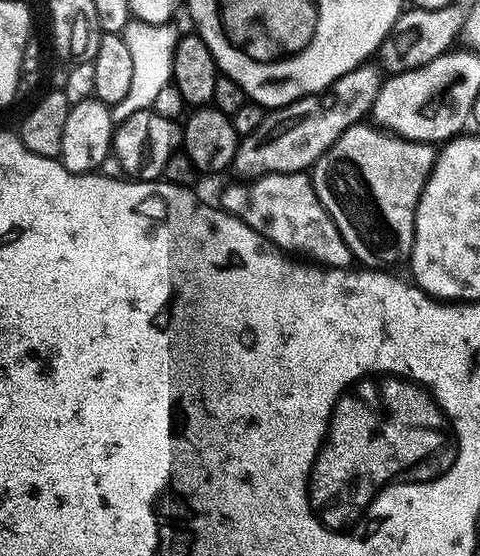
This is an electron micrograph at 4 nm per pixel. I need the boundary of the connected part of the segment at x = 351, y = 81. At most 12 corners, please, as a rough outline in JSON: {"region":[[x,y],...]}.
{"region":[[360,65],[271,109],[232,167],[253,180],[309,171],[373,111],[384,81]]}

